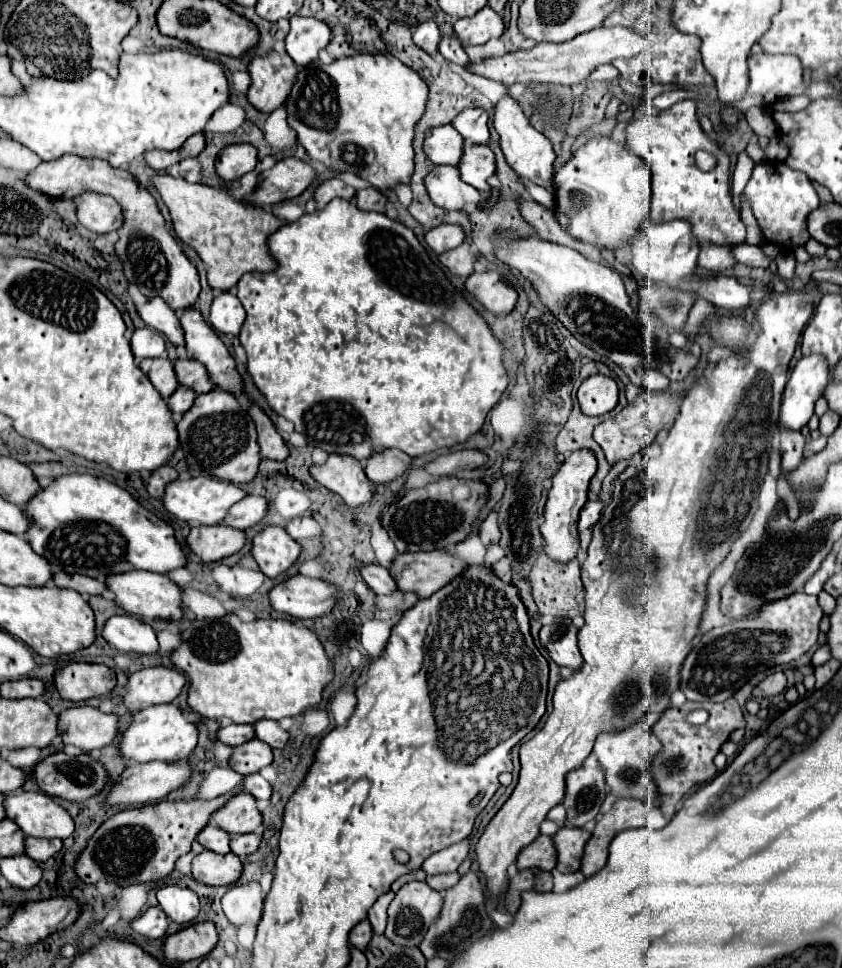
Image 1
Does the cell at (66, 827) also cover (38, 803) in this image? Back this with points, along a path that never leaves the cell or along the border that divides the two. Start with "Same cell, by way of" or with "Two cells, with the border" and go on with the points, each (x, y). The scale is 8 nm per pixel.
Same cell, by way of (53, 810)

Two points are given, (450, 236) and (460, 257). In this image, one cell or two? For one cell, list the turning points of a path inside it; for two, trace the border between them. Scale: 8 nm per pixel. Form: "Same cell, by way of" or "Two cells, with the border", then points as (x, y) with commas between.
Two cells, with the border (439, 255), (444, 254), (449, 250), (454, 250), (455, 248), (458, 248), (465, 241)

